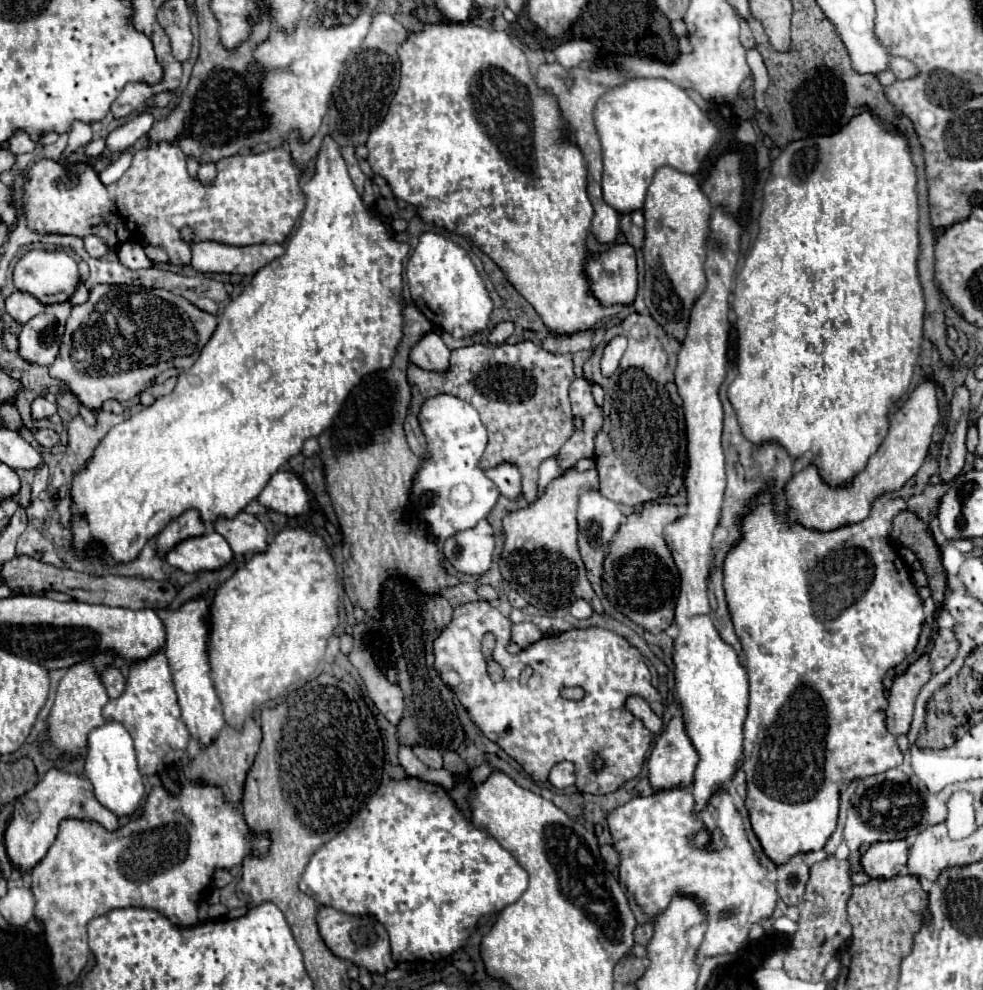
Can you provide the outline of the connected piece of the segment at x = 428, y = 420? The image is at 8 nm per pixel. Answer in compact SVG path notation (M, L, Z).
M439 394L439 396L429 398L421 406L419 418L421 418L421 426L423 426L431 456L429 456L429 460L421 462L421 468L413 482L413 512L409 512L409 518L425 520L431 534L437 536L437 540L445 542L455 532L473 528L479 520L487 518L487 514L493 510L493 506L499 498L499 490L479 468L479 458L487 446L487 430L481 424L479 412L469 402L465 402L457 396L449 396L449 394Z

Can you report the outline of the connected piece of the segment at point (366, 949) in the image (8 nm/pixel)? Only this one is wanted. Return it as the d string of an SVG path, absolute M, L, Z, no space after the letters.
M321 906L317 912L317 924L319 924L319 932L321 932L325 944L329 946L329 950L335 956L339 956L343 960L351 960L357 966L367 968L371 974L383 974L385 970L395 968L395 962L391 958L387 930L375 916L369 916L369 914L353 916L353 914L345 914L345 912L339 912L329 906Z

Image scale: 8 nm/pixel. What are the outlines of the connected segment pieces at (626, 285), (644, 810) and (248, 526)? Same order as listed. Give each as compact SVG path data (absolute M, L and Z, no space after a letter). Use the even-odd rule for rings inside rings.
M629 244L613 246L599 258L587 260L591 292L605 304L631 306L637 294L637 264L635 248Z
M677 786L663 790L653 796L637 796L627 804L615 808L609 818L609 832L613 838L613 846L619 852L619 874L625 882L627 890L633 894L637 906L649 916L657 918L671 904L673 896L691 896L703 908L707 916L707 932L697 950L697 958L713 958L721 954L735 954L747 944L747 936L753 924L763 922L773 916L773 910L779 902L779 894L775 884L767 878L767 868L761 866L745 830L745 822L741 812L733 804L733 796L727 788L721 788L711 796L707 806L701 812L695 812L695 800L691 794L691 786ZM707 830L711 834L711 842L705 848L693 844L697 832Z
M239 512L235 518L217 518L215 530L227 538L231 550L237 556L245 556L247 552L263 552L267 548L267 530L265 526L247 512Z

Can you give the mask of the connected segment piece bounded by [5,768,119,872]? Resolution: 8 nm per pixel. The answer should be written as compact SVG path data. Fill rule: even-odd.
M51 768L43 780L35 784L33 790L29 790L19 802L15 804L15 814L7 826L5 834L5 846L11 862L21 870L29 872L49 850L49 846L55 840L57 826L61 818L83 818L83 820L95 820L107 830L117 830L119 820L117 816L99 804L99 800L93 794L93 784L87 778L81 778L73 772L65 772L61 768Z

